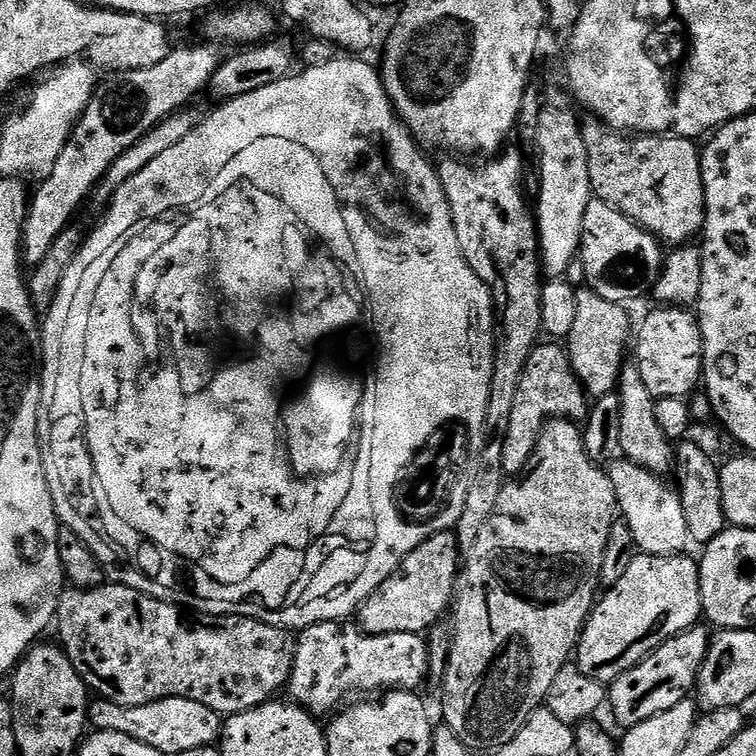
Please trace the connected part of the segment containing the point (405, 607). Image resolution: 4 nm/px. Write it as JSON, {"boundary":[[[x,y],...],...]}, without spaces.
{"boundary":[[[455,531],[436,532],[433,536],[428,536],[419,544],[413,552],[406,554],[404,561],[370,594],[360,603],[358,609],[358,623],[360,629],[374,634],[402,634],[403,632],[427,633],[441,623],[440,619],[445,619],[450,605],[458,591],[458,577],[462,572],[462,553],[460,543],[456,541]]]}

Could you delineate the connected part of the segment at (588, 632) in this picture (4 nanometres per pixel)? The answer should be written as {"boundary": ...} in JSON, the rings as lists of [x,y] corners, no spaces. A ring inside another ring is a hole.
{"boundary":[[[638,554],[626,574],[597,599],[584,623],[584,633],[574,653],[574,663],[582,674],[605,686],[642,662],[662,642],[679,632],[697,627],[702,620],[700,565],[688,554],[646,556]]]}

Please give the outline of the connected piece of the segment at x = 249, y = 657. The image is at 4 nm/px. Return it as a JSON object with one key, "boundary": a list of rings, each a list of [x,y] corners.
{"boundary":[[[105,582],[97,588],[67,587],[59,596],[54,626],[60,636],[60,646],[70,658],[71,664],[78,670],[79,676],[97,697],[114,702],[118,706],[146,706],[150,702],[158,702],[166,698],[190,698],[194,702],[202,702],[202,706],[210,706],[210,710],[219,712],[224,718],[237,716],[240,712],[257,708],[259,704],[269,703],[279,693],[276,691],[279,688],[281,691],[287,685],[296,653],[296,636],[287,628],[279,628],[249,616],[218,616],[210,612],[189,610],[179,603],[160,600],[155,594],[149,594],[139,587],[115,582]]]}

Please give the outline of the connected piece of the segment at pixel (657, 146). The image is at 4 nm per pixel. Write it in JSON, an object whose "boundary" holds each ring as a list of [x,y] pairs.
{"boundary":[[[588,118],[588,121],[585,119],[580,133],[586,142],[586,162],[590,166],[590,186],[595,199],[626,214],[626,218],[645,228],[664,246],[684,246],[703,233],[704,183],[700,169],[701,149],[695,148],[691,139],[671,134],[636,134],[629,138],[595,118]]]}

